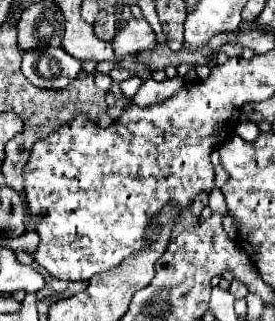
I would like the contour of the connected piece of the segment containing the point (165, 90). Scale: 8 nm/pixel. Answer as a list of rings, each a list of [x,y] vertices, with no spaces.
[[[176,76],[176,78],[168,78],[164,82],[156,82],[152,78],[144,80],[142,86],[138,88],[138,92],[134,94],[132,102],[140,104],[140,106],[150,106],[154,102],[162,102],[168,96],[174,96],[180,88],[184,86],[184,78]]]

